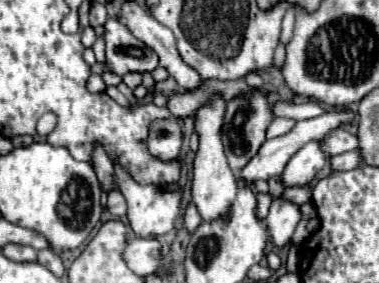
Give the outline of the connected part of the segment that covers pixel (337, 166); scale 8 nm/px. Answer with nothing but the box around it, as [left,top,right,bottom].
[329,150,363,170]

